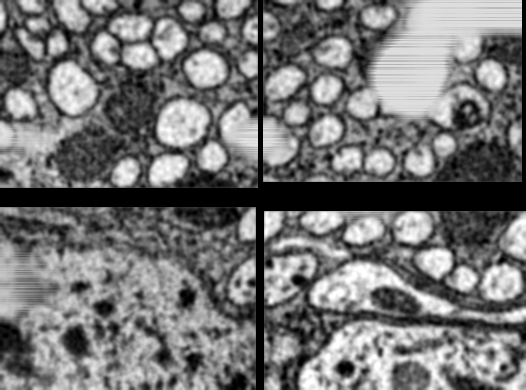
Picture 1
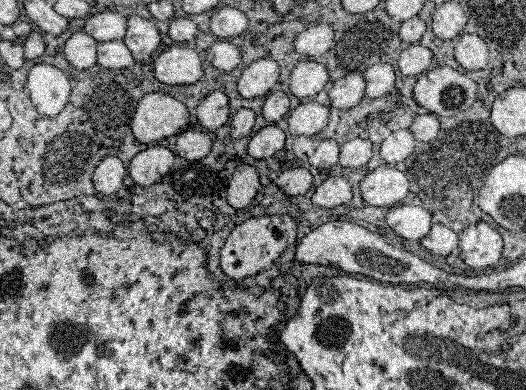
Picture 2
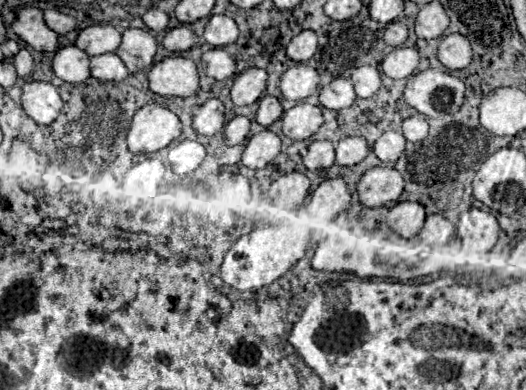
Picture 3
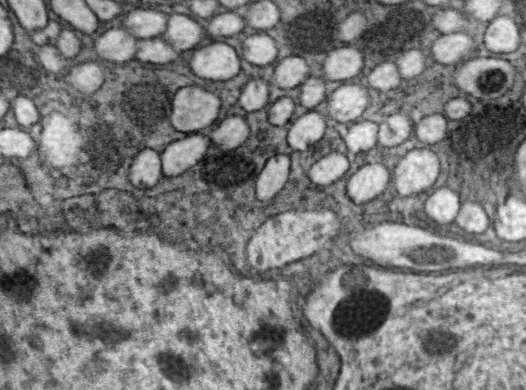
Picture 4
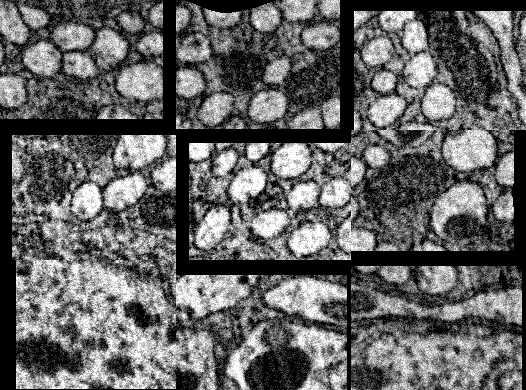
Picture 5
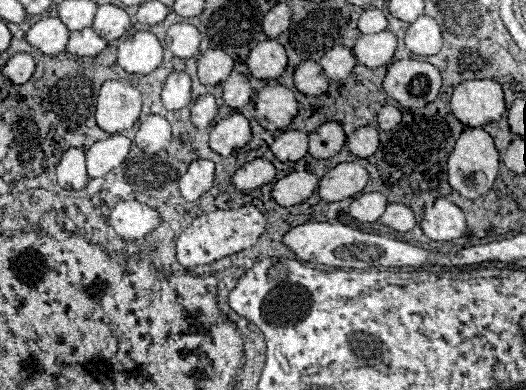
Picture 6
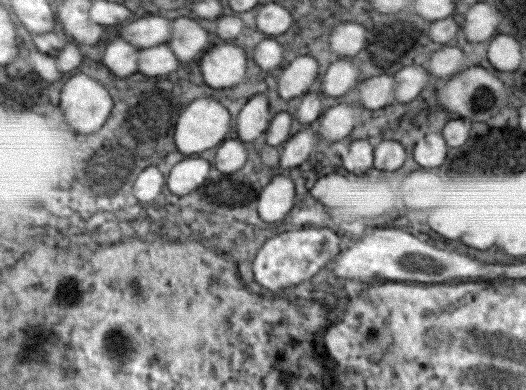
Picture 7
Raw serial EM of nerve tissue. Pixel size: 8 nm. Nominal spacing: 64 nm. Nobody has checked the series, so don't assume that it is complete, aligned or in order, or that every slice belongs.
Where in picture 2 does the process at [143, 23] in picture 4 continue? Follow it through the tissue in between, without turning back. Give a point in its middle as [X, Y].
[107, 25]

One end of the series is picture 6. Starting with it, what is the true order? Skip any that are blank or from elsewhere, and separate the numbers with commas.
6, 4, 5, 3, 2, 7, 1

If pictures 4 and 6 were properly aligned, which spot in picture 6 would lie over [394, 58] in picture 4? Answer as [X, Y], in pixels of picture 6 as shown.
[315, 57]

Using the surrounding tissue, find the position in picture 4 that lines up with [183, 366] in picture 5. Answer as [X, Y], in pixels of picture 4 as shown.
[269, 318]

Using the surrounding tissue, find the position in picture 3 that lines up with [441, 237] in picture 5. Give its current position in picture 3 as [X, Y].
[488, 204]

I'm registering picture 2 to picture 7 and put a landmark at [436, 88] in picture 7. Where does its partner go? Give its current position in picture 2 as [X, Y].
[402, 86]

